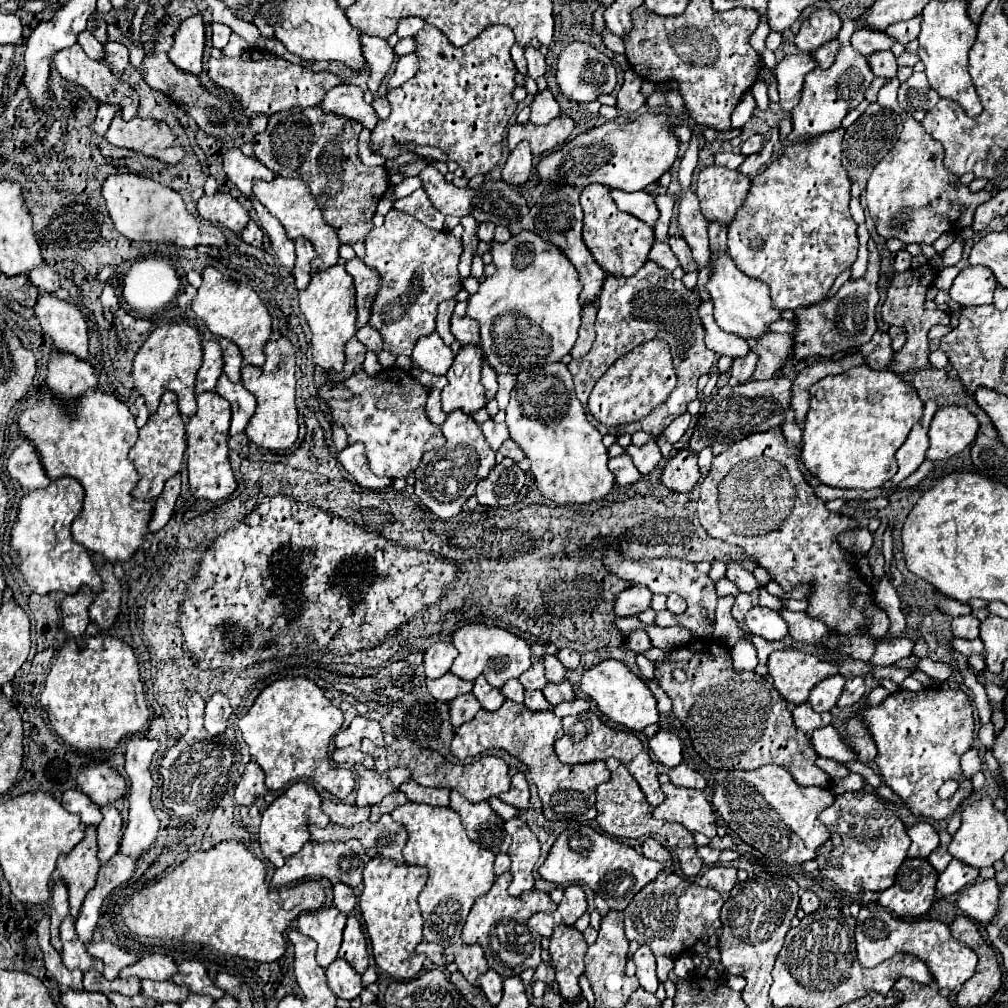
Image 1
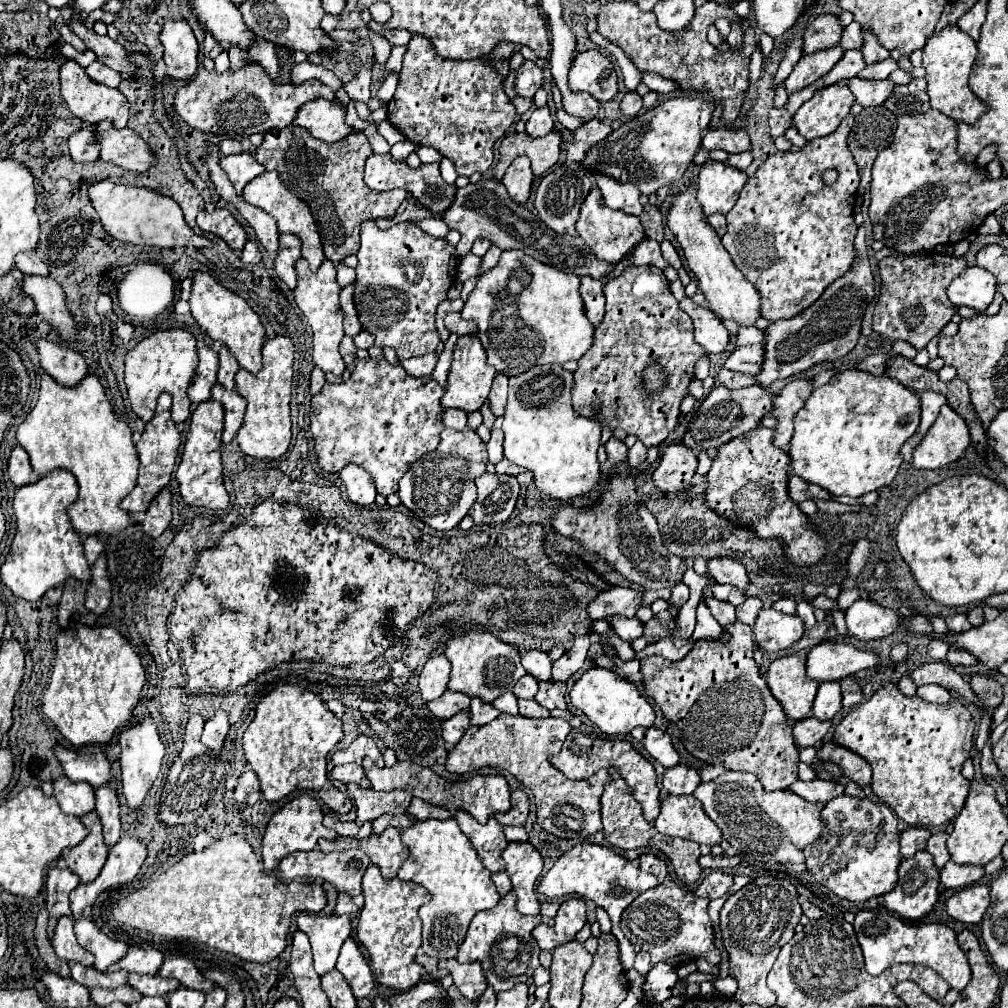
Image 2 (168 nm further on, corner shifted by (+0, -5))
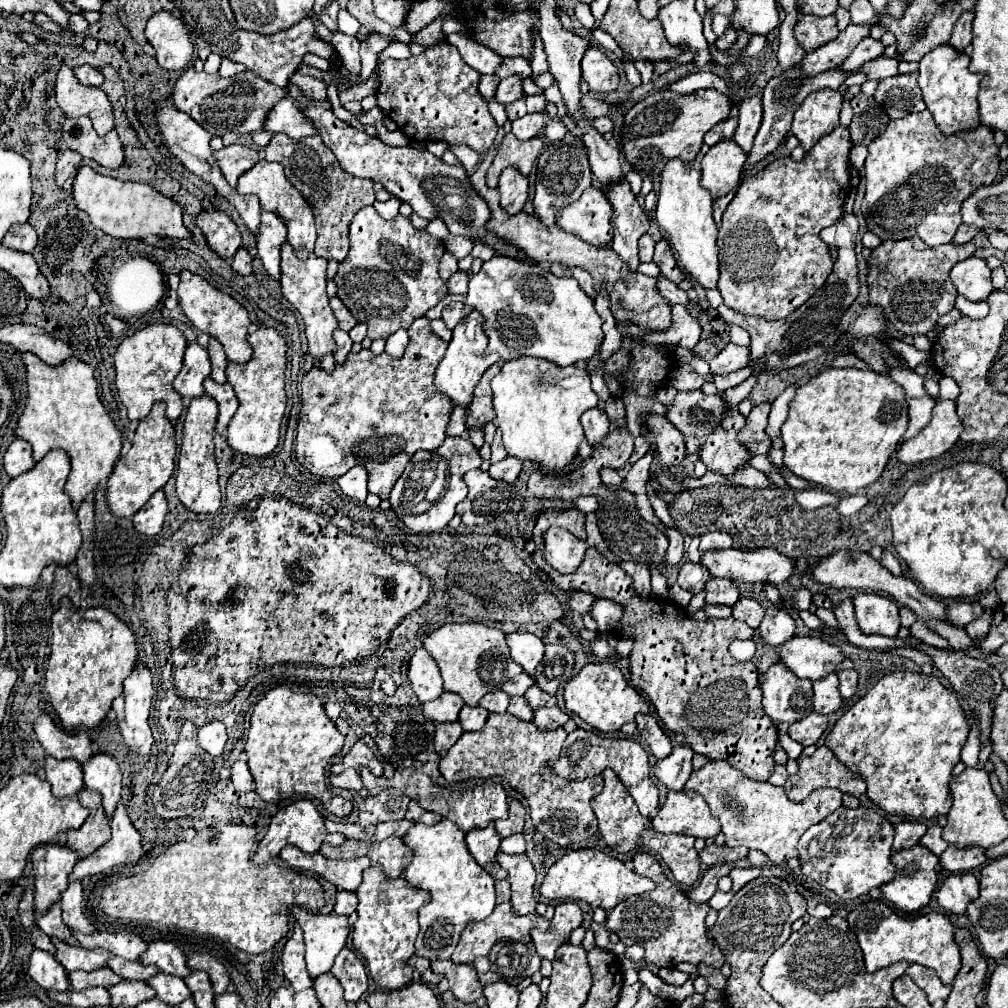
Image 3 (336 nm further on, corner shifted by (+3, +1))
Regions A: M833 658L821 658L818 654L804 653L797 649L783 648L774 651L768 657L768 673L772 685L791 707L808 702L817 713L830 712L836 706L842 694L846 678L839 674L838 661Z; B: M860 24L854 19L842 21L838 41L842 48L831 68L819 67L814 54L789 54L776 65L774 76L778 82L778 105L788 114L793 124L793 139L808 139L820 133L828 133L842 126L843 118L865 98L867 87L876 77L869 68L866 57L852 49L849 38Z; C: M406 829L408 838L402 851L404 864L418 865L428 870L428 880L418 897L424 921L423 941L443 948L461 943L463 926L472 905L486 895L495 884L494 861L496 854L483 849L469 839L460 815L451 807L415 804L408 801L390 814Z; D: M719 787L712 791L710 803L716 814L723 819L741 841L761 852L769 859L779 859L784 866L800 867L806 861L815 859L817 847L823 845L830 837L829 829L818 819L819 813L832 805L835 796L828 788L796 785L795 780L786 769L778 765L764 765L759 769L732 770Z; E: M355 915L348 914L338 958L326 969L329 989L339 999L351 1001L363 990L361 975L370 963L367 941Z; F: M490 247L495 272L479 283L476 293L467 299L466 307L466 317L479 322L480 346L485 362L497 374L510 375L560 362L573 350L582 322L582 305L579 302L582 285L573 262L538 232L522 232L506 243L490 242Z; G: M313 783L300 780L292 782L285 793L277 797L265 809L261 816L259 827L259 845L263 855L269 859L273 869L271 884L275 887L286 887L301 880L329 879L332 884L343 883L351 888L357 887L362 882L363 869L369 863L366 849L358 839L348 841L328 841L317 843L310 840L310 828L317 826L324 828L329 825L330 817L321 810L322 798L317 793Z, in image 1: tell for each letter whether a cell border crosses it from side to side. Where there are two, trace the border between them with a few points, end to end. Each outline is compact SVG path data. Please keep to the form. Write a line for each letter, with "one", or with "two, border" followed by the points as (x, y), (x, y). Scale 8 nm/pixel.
A: two, border (838, 674), (827, 676), (821, 680), (810, 691), (807, 698), (808, 701)
B: two, border (818, 68), (812, 69), (803, 78), (799, 100), (792, 107), (789, 114)
C: one
D: one
E: two, border (338, 958), (340, 957), (345, 960), (361, 974)
F: one
G: two, border (310, 840), (297, 852), (290, 854), (284, 860), (282, 867)

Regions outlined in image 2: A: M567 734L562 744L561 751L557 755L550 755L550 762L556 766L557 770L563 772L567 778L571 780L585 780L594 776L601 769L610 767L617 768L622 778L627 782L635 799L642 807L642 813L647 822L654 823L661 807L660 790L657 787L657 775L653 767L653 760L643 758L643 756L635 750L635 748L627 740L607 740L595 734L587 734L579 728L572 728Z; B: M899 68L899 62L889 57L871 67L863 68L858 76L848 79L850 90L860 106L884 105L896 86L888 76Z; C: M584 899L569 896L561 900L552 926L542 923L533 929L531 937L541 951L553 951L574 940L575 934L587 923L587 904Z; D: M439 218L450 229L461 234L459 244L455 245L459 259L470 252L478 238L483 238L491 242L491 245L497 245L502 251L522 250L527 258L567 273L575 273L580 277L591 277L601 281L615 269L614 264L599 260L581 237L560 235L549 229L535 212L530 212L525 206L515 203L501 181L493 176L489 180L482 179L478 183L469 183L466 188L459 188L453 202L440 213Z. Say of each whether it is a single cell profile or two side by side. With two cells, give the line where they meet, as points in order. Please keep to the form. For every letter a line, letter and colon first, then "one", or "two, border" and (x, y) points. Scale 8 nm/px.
A: one
B: two, border (857, 77), (866, 79), (888, 77)
C: one
D: one

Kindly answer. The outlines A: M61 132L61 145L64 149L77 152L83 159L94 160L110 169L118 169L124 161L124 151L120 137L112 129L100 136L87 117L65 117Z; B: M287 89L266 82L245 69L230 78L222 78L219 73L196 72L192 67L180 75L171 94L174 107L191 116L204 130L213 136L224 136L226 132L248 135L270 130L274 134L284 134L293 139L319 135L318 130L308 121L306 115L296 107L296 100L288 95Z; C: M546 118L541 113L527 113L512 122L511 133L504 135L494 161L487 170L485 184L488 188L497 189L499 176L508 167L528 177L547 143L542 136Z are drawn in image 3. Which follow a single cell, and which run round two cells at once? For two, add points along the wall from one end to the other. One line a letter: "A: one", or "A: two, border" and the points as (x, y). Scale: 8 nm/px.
A: one
B: two, border (287, 95), (266, 114), (261, 127), (262, 130)
C: two, border (511, 133), (523, 140), (536, 135), (541, 136)

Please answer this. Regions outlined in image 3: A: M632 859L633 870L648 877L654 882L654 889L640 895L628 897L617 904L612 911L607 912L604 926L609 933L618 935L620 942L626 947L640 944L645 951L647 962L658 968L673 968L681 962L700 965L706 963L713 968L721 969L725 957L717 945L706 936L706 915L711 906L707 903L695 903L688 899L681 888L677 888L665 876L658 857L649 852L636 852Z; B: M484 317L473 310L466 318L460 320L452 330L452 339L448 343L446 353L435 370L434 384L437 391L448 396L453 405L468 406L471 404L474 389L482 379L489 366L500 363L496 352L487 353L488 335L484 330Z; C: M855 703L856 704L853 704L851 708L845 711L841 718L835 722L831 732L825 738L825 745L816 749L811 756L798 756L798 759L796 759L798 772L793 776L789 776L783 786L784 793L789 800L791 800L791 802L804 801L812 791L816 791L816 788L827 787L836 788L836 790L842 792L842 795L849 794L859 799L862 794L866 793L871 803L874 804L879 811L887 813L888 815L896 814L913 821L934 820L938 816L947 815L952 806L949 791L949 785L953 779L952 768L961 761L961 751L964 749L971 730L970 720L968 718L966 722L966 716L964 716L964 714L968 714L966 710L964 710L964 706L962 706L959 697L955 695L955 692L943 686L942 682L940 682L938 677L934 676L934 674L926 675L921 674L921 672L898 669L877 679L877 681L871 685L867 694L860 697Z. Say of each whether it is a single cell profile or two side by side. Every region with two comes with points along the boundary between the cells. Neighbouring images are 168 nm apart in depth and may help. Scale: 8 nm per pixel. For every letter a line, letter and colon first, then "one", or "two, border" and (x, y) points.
A: one
B: one
C: two, border (824, 745), (863, 780), (866, 792)

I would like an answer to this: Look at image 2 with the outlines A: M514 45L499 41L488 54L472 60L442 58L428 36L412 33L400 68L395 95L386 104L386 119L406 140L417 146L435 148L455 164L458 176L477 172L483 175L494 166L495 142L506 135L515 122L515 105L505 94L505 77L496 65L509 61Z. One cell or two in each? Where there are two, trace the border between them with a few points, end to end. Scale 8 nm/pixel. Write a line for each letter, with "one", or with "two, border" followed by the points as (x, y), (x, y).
A: one

